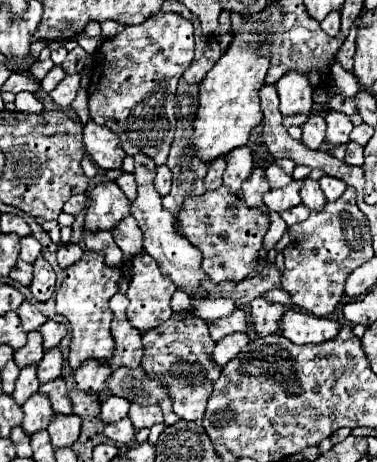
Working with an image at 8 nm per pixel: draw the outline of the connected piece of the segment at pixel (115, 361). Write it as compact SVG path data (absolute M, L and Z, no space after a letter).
M116 293L110 299L110 309L114 313L110 331L116 343L116 349L108 361L110 369L118 367L138 367L142 361L142 335L138 329L132 329L130 321L126 319L126 307L128 307L128 297L122 293Z

